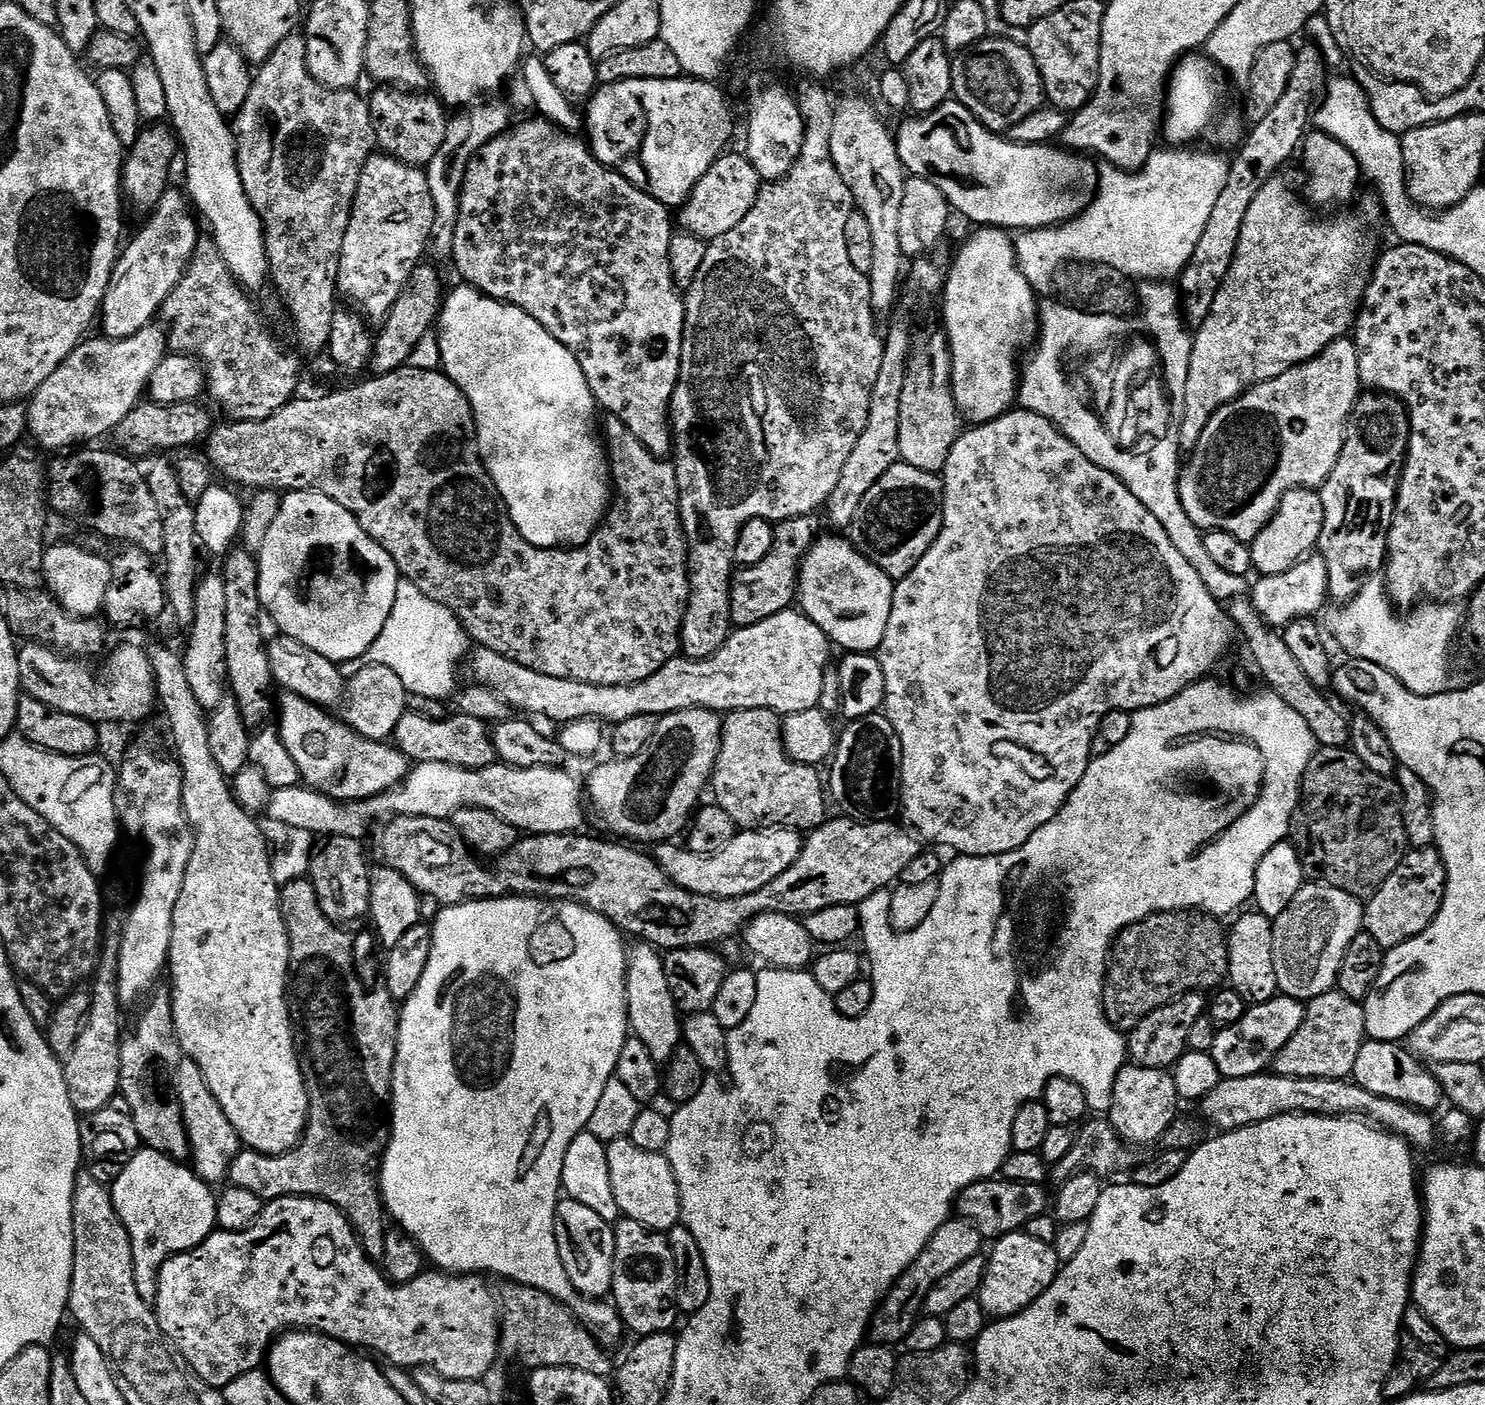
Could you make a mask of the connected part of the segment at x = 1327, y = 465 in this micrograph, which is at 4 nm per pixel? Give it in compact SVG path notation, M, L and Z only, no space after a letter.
M1351 339L1336 340L1322 354L1305 364L1278 374L1278 378L1255 384L1239 398L1222 406L1206 422L1202 438L1191 449L1180 473L1180 501L1190 514L1190 522L1204 532L1234 534L1243 544L1251 545L1254 538L1270 522L1274 510L1290 490L1295 488L1321 489L1330 478L1342 454L1344 437L1352 411L1362 395L1358 374L1358 350Z

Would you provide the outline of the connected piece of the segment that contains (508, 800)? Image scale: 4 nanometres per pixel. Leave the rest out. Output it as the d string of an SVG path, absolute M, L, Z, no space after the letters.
M426 762L425 764L416 764L415 767L409 771L408 777L403 780L396 788L391 788L389 792L383 792L381 796L371 796L369 800L353 800L352 802L343 803L336 801L322 792L319 792L309 786L302 784L294 787L275 788L269 793L269 798L265 804L264 814L267 819L276 822L282 822L286 826L292 826L295 829L302 830L304 833L310 833L313 836L320 838L327 838L329 836L344 836L352 839L359 839L364 832L364 824L368 824L371 820L380 820L379 822L387 822L393 816L425 816L426 818L434 818L435 820L447 821L459 808L471 808L481 812L493 812L500 820L505 820L509 826L519 830L524 834L531 834L533 836L541 836L542 834L558 834L559 836L567 836L569 834L576 834L581 831L580 828L584 824L584 808L586 812L586 792L580 784L571 776L570 773L564 772L563 767L558 768L511 768L509 764L497 762L489 766L489 768L459 768L458 766L450 766L446 762Z

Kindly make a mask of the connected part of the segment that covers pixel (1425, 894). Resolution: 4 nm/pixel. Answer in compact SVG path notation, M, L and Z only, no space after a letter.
M1435 846L1430 848L1412 848L1398 862L1398 870L1382 882L1374 895L1367 897L1364 904L1363 931L1369 932L1378 946L1397 948L1410 938L1422 934L1426 926L1434 922L1446 894L1446 866Z

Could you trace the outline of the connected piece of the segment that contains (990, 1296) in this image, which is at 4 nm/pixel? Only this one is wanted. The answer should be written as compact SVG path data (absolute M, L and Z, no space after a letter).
M1026 1231L1011 1232L991 1245L986 1274L978 1293L980 1305L990 1318L1016 1316L1029 1308L1054 1282L1062 1263L1055 1247L1032 1238Z

